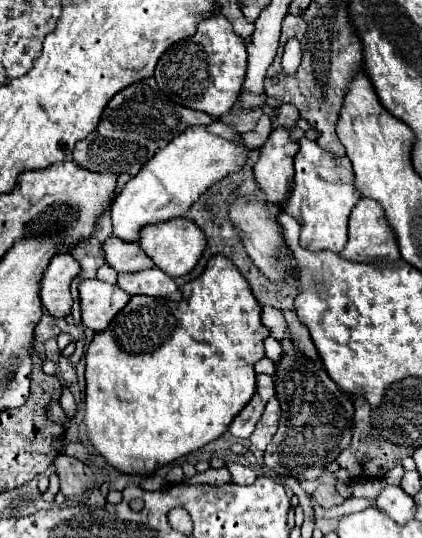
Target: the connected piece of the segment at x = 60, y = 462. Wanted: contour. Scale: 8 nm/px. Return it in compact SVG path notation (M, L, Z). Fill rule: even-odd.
M60 454L54 460L54 470L60 478L60 492L64 496L82 494L84 490L94 486L94 472L80 460Z

